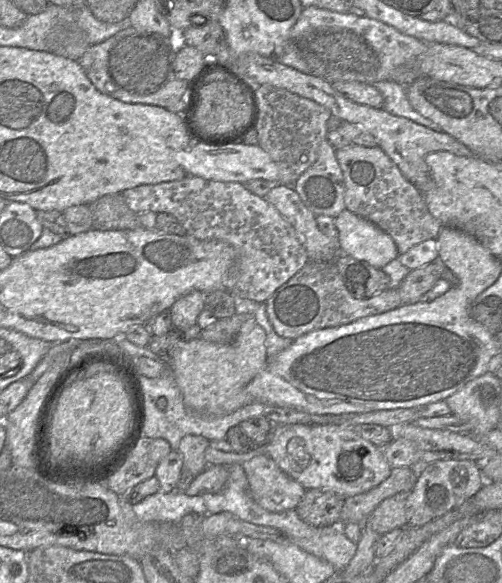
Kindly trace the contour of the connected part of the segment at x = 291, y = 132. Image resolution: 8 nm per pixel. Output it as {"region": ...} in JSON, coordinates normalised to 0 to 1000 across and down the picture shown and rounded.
{"region":[[[538,146],[510,151],[516,199],[510,214],[514,249],[526,256],[554,288],[554,314],[582,319],[600,298],[610,293],[633,269],[633,254],[641,242],[651,240],[653,226],[665,218],[665,202],[657,189],[624,172],[600,166],[568,153]]]}

